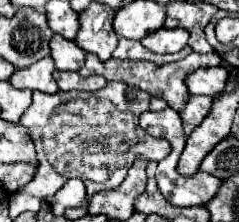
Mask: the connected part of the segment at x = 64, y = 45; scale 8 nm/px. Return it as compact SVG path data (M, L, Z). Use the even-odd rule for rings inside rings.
M62 35L52 37L50 49L58 71L80 71L86 59L86 51L82 51L74 41L64 39Z

